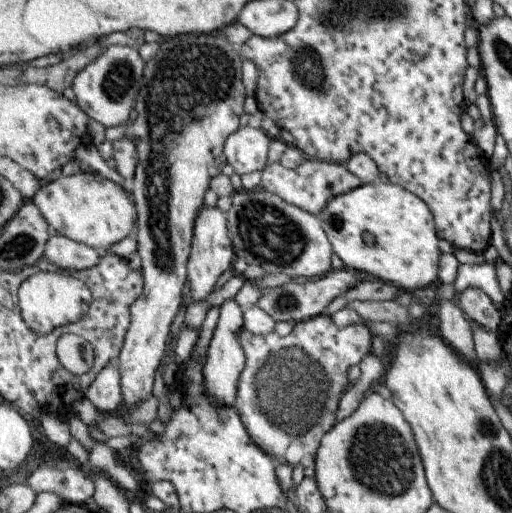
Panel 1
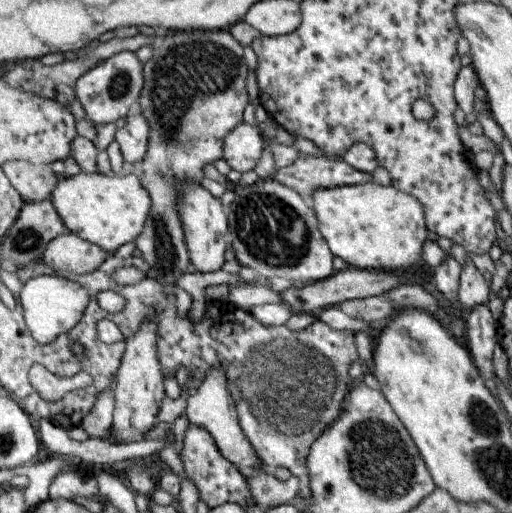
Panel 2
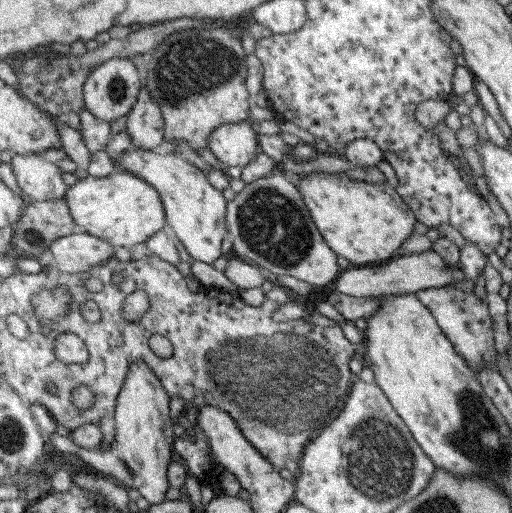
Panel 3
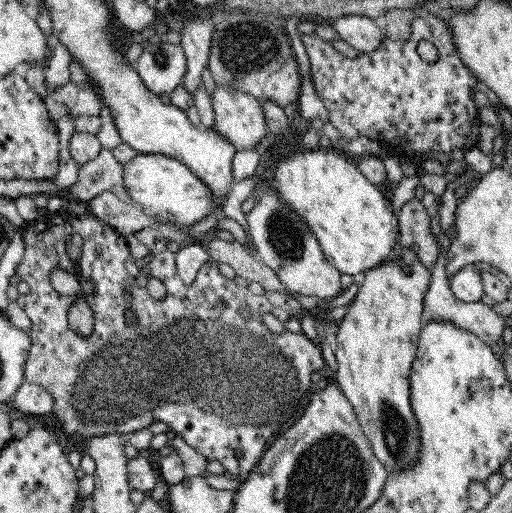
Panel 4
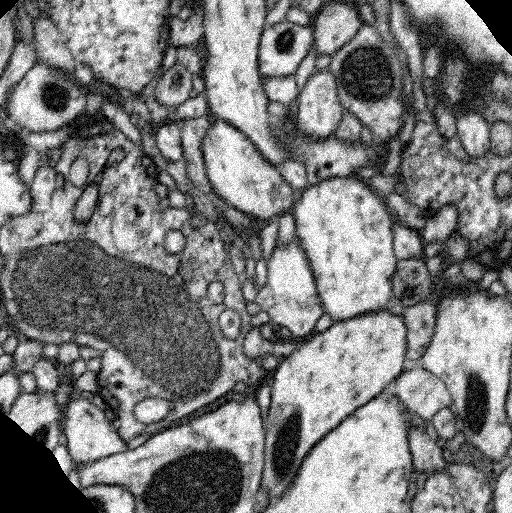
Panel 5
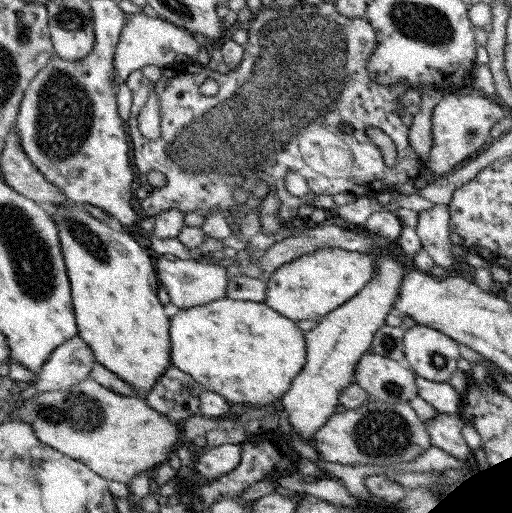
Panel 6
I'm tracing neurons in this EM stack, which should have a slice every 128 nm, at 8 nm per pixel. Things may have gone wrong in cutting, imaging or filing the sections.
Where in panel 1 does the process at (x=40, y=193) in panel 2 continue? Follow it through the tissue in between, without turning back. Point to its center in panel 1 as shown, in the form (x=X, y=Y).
(x=27, y=182)

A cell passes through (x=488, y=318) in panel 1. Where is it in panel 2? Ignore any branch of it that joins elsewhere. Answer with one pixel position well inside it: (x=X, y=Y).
(x=475, y=290)

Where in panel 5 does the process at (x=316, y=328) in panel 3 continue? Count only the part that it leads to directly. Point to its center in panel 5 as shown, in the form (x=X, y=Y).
(x=155, y=340)

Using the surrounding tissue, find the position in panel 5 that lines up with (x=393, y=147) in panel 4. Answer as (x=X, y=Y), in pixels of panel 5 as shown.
(x=431, y=238)

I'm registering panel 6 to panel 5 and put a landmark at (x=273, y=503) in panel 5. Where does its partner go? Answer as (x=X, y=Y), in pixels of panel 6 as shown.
(x=20, y=182)

